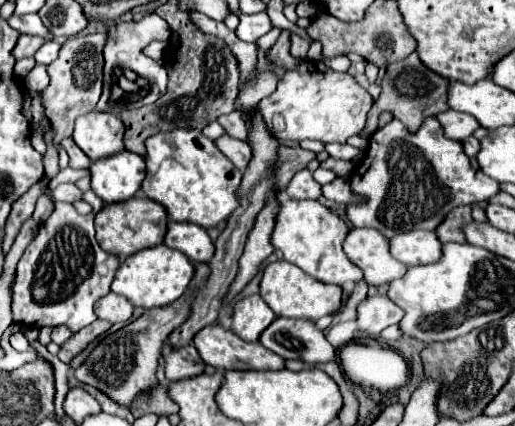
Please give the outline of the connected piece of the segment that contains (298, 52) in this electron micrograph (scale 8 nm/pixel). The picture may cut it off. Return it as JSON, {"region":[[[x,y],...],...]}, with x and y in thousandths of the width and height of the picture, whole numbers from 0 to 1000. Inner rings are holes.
{"region":[[[563,77],[563,96],[567,96],[567,110],[563,110],[563,124],[571,129],[571,134],[594,134],[594,124],[598,124],[598,110],[602,110],[602,101],[590,92],[590,87],[583,87],[579,77]]]}

